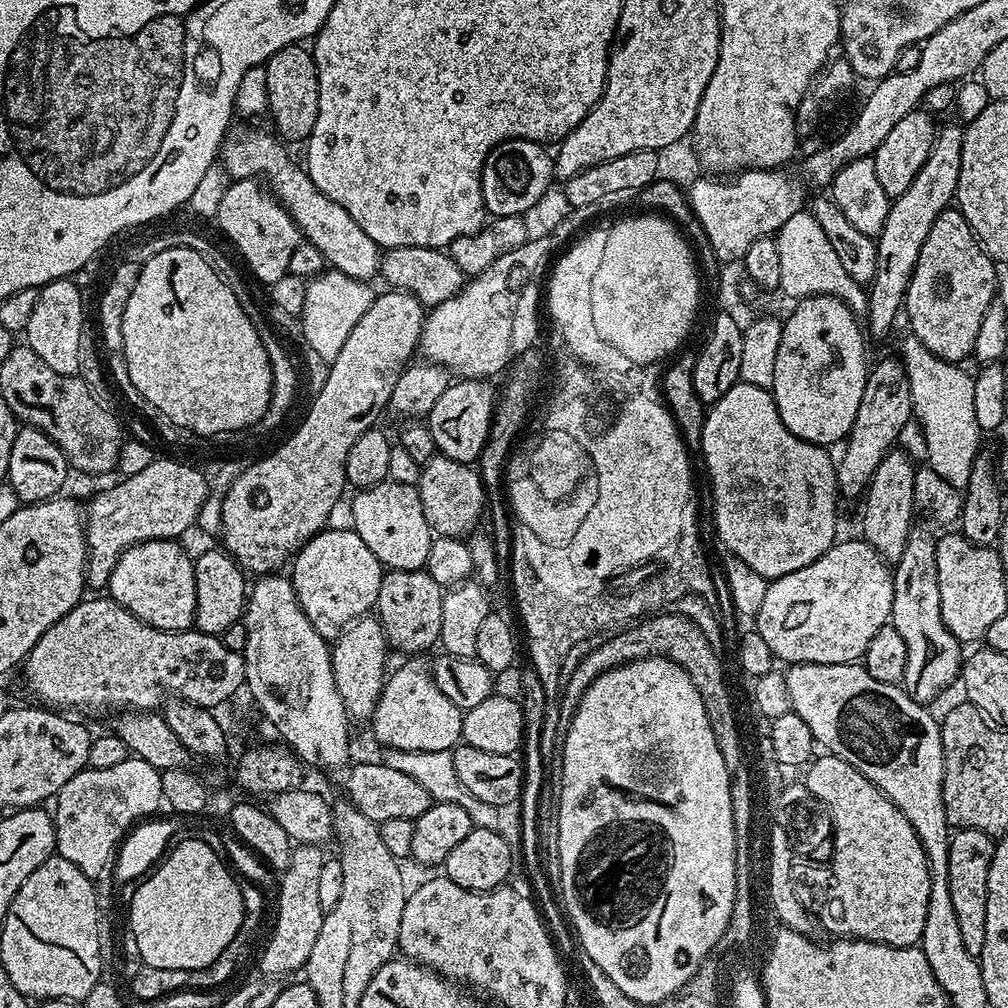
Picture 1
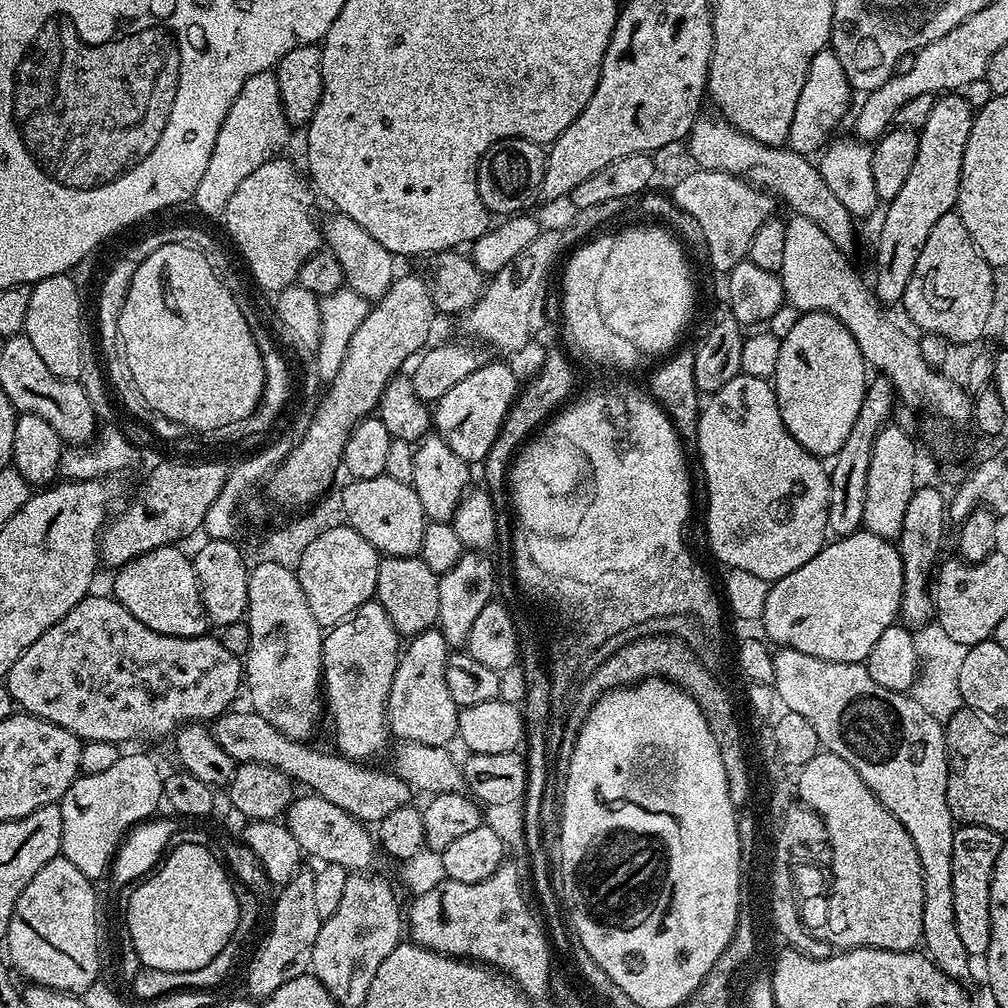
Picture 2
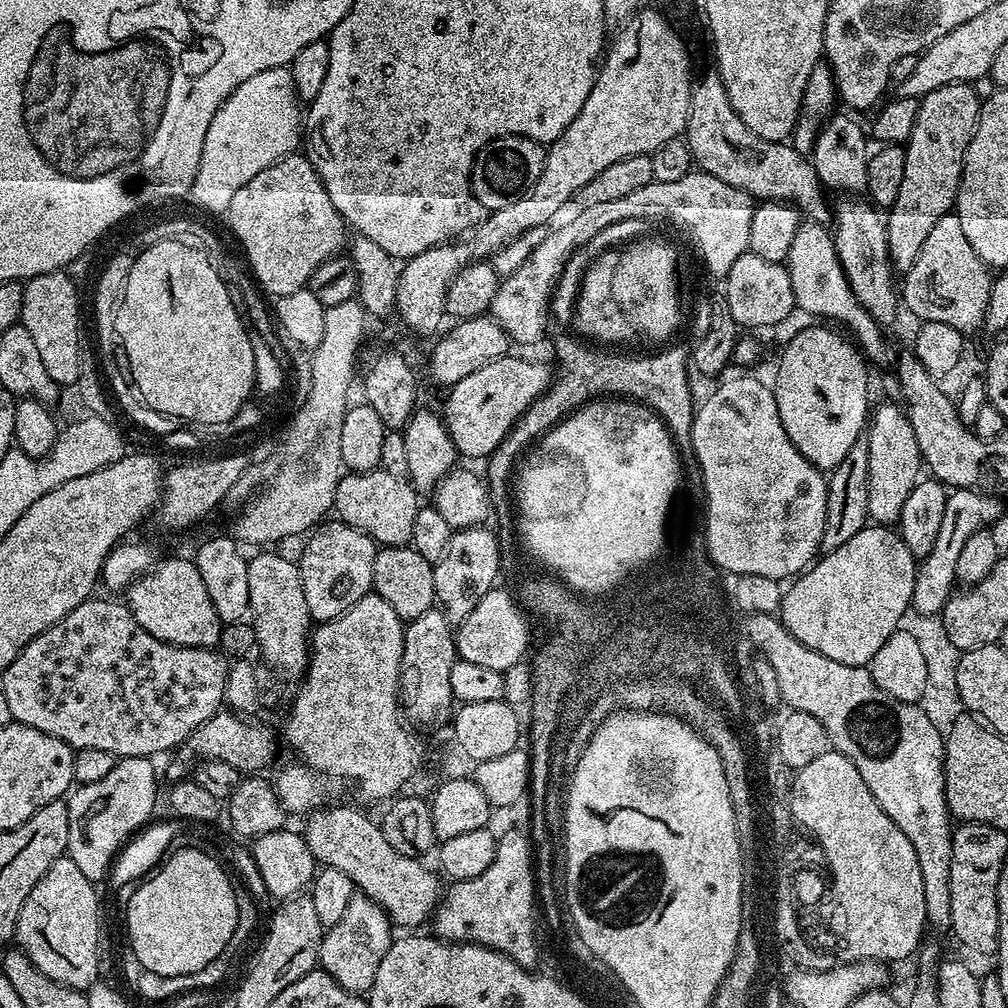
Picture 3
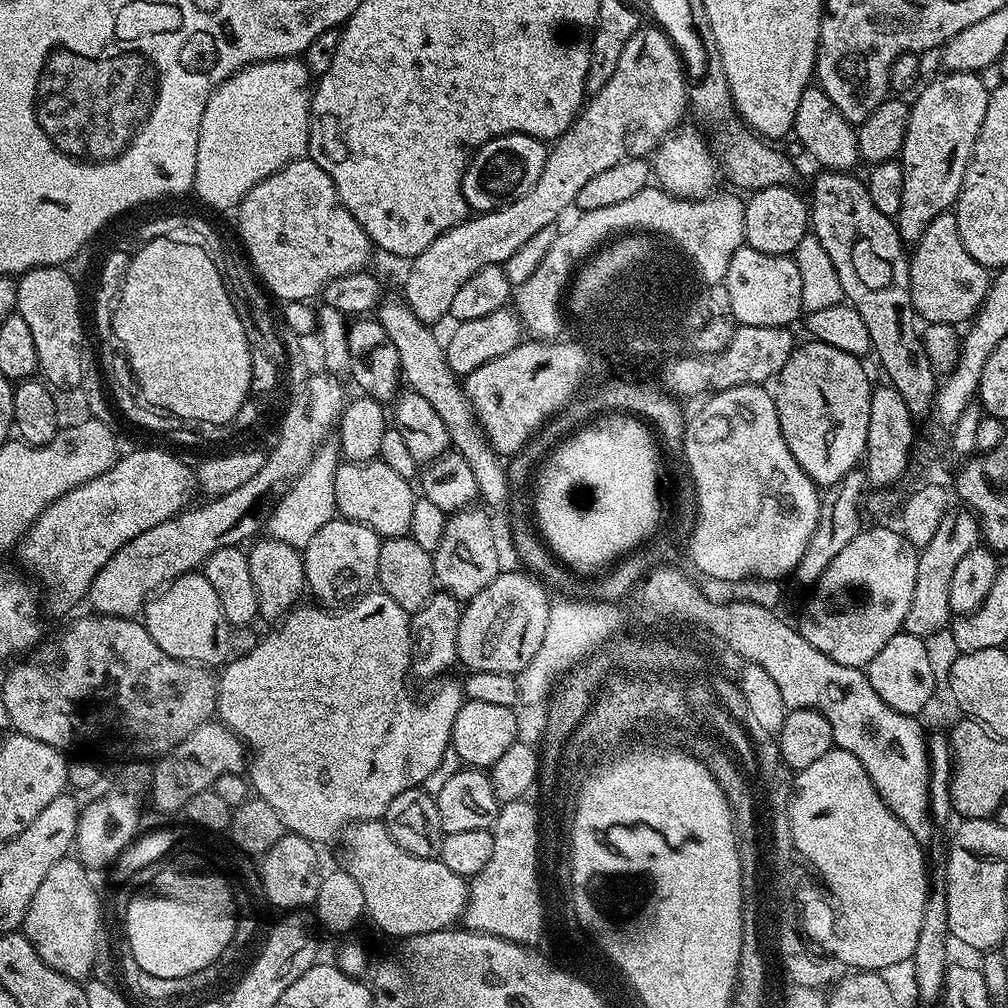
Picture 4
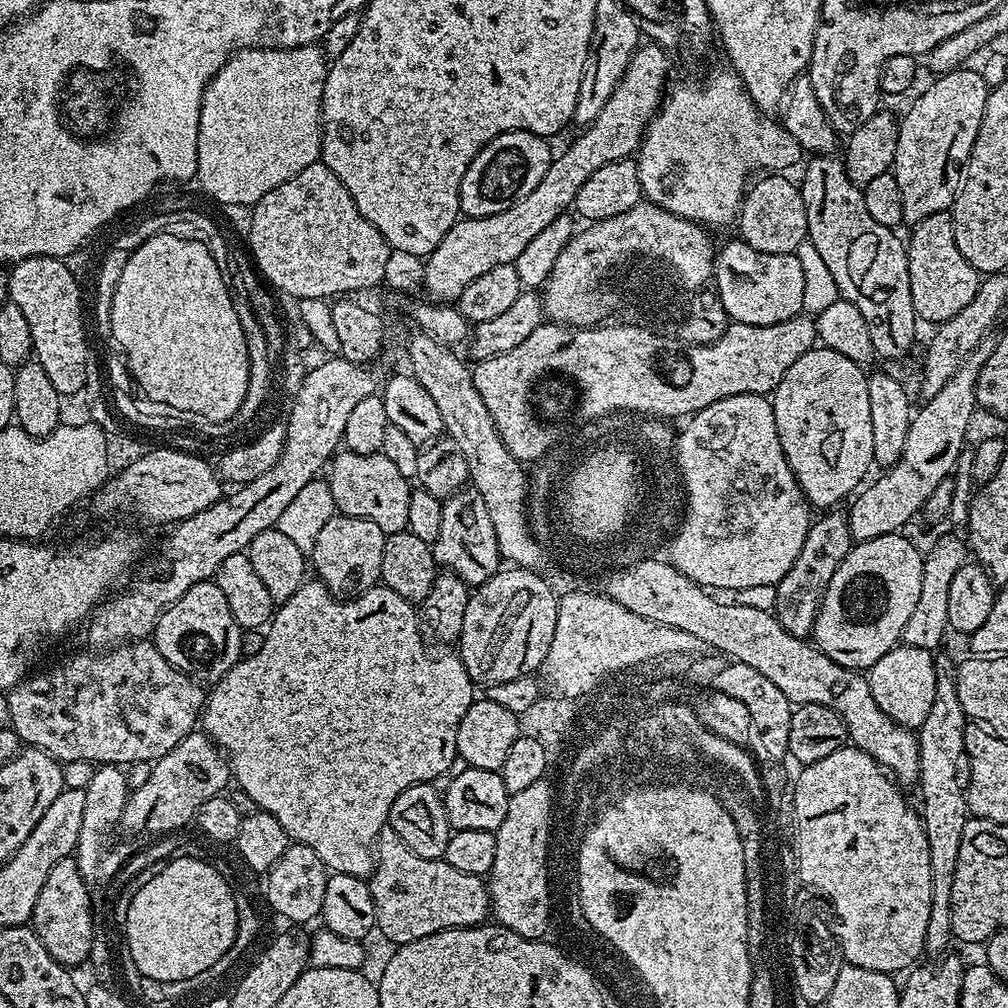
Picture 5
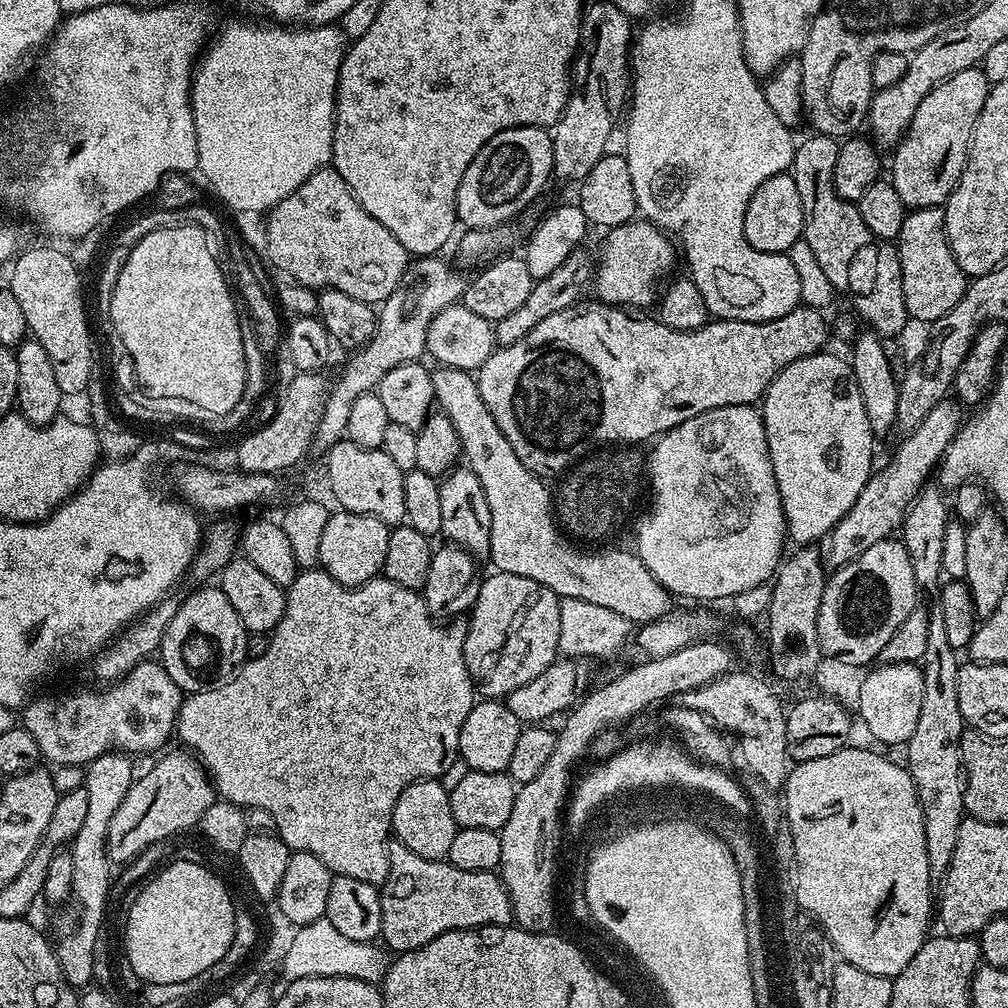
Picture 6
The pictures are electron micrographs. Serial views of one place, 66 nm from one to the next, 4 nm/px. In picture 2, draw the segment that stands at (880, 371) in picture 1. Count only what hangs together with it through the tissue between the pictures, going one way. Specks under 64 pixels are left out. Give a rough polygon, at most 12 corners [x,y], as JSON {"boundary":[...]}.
{"boundary":[[868,381],[862,410],[830,464],[828,531],[861,531],[874,442],[898,397]]}

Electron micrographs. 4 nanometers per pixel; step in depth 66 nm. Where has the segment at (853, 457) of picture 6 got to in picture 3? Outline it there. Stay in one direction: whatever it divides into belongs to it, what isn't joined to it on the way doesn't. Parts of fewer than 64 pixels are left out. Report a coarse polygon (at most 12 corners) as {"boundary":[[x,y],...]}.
{"boundary":[[832,328],[789,338],[780,421],[818,469],[869,423],[865,357]]}

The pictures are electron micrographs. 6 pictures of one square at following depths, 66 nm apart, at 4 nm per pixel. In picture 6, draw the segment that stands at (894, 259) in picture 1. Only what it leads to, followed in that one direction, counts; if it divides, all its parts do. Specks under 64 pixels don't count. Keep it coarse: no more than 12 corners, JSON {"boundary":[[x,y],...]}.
{"boundary":[[946,78],[892,156],[905,209],[939,208],[964,173],[990,83]]}

